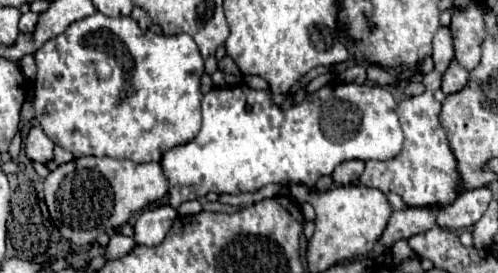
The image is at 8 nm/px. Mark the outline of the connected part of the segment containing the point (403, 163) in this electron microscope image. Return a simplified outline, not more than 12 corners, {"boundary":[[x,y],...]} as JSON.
{"boundary":[[450,26],[434,36],[424,94],[398,106],[402,152],[368,160],[360,184],[408,206],[460,194],[454,154],[432,92],[452,62]]}

